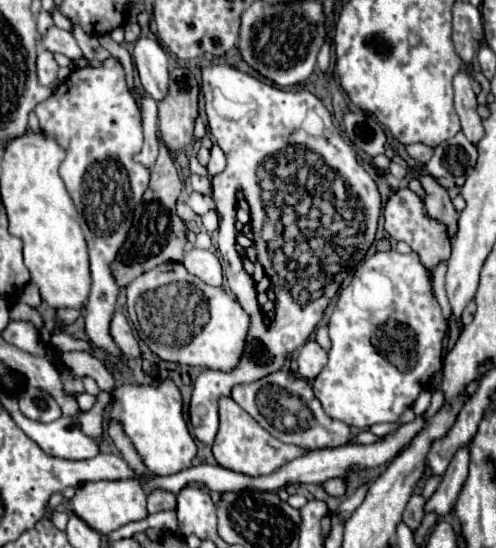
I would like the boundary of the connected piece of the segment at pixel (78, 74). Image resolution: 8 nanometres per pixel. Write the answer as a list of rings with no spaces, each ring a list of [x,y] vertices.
[[[113,58],[105,60],[101,68],[87,66],[73,70],[71,76],[59,84],[55,94],[41,102],[35,112],[41,132],[57,140],[57,144],[67,152],[59,174],[81,216],[79,224],[89,246],[93,286],[83,314],[85,332],[93,346],[125,364],[123,352],[109,334],[109,324],[119,296],[119,284],[111,274],[111,264],[129,236],[133,210],[141,202],[149,184],[149,170],[135,162],[135,154],[143,146],[141,112],[125,84],[121,64]]]

